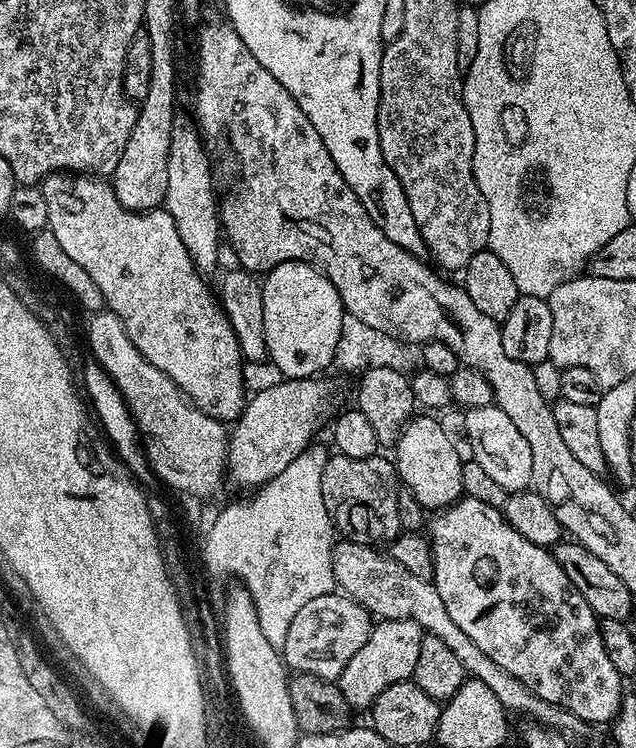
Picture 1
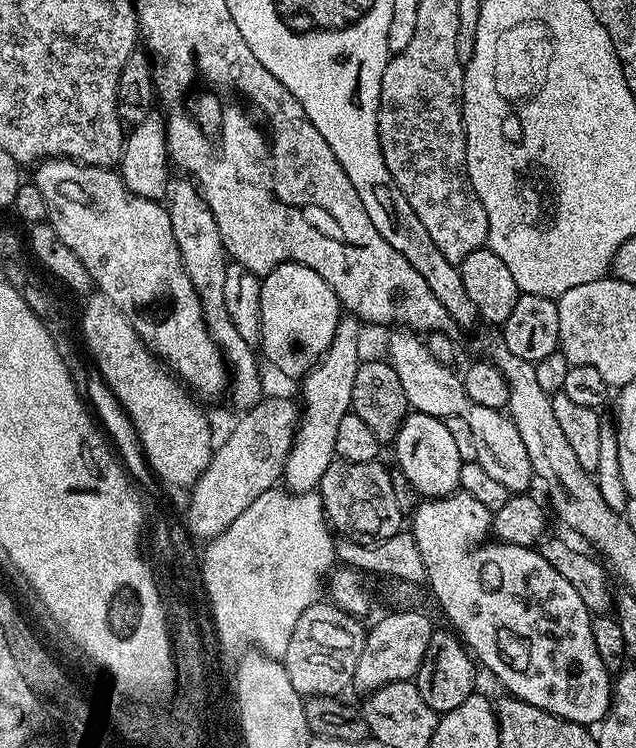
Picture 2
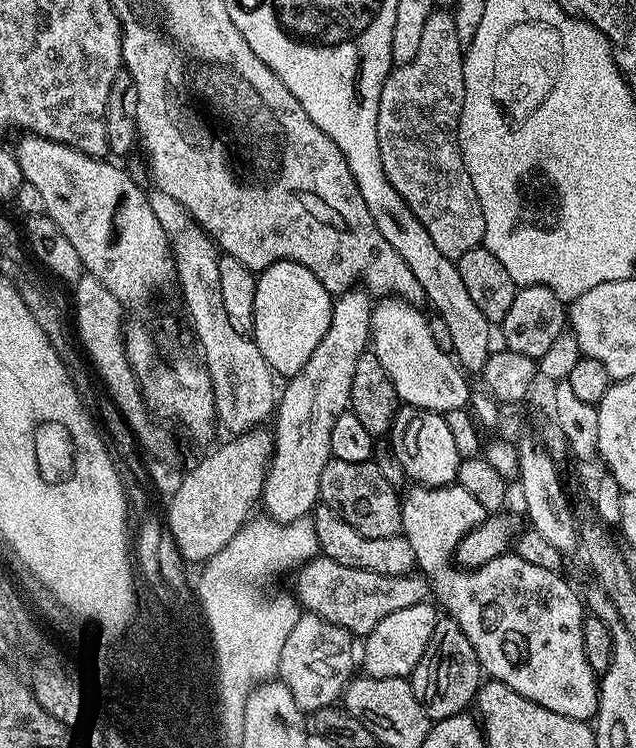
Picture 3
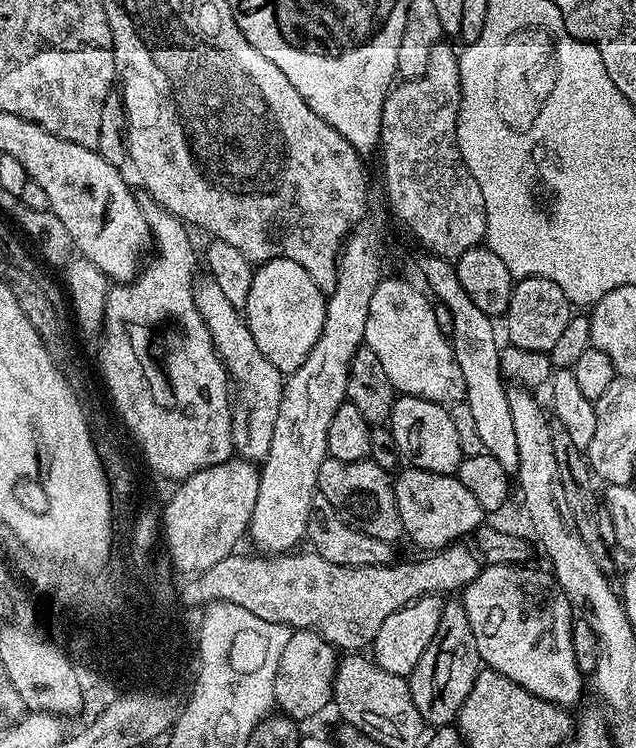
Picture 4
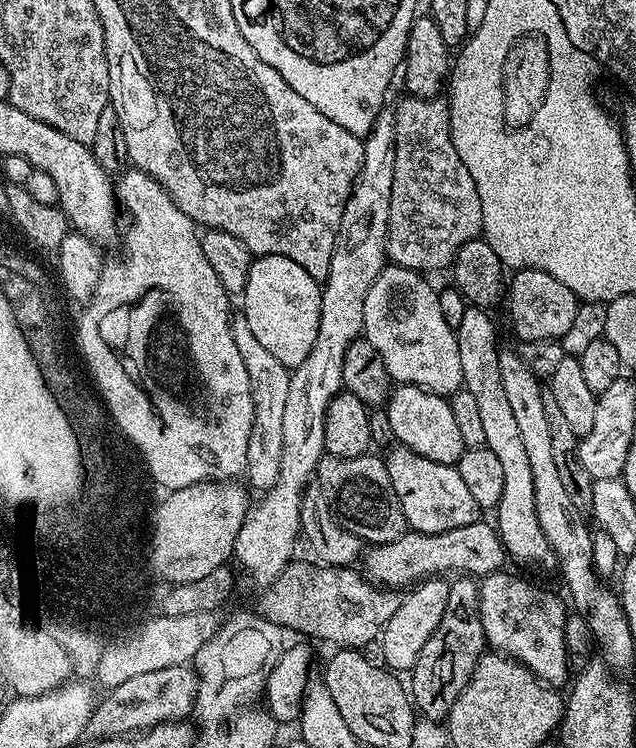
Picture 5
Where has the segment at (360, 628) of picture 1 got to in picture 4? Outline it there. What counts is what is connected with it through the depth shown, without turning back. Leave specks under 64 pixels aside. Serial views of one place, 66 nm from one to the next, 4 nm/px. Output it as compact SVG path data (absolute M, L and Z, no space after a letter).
M307 630L293 631L286 642L286 650L282 650L282 658L278 662L275 707L288 719L297 722L318 715L327 704L329 707L333 703L332 683L336 677L337 663L338 650L318 633Z

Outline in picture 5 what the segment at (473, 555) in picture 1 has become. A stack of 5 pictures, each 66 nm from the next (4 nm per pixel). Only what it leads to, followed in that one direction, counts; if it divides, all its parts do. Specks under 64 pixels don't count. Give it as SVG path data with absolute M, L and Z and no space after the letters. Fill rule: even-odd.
M403 446L387 449L383 461L390 474L390 483L394 485L394 494L398 494L398 506L402 506L402 514L411 531L442 534L478 520L474 497L455 466L430 462L430 458L422 458L422 454L414 454L414 450ZM508 570L485 575L479 585L480 617L487 647L525 664L546 684L567 685L570 669L566 648L566 622L570 612L565 601L560 601L554 593L547 592L520 576L511 576Z

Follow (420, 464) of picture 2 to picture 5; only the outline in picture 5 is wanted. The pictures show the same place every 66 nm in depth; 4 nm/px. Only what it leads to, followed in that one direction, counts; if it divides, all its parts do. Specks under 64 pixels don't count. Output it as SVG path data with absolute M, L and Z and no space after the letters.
M397 383L388 398L386 411L397 445L414 450L414 454L422 454L422 458L430 458L430 462L453 466L459 462L465 446L454 419L454 410L450 410L445 397L428 392L418 385Z

